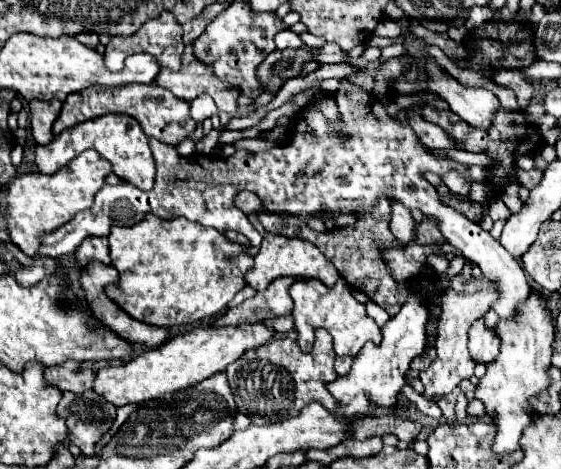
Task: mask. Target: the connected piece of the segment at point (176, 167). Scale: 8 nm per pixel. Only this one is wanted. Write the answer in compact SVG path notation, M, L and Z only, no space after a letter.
M353 58L349 60L349 64L365 70L343 80L341 88L335 92L343 122L339 134L345 134L347 142L339 142L339 138L333 136L333 124L325 120L323 114L311 104L305 114L305 122L309 126L295 126L281 148L259 154L235 152L235 156L231 156L229 160L201 154L183 158L177 154L175 146L151 138L149 144L157 162L155 186L149 192L143 192L129 182L103 186L95 194L95 204L89 210L77 214L69 224L45 234L39 240L37 256L59 258L63 254L75 252L87 236L107 236L109 228L115 224L131 226L131 210L135 212L137 222L143 220L145 214L155 214L161 220L183 216L203 226L213 226L221 232L235 230L239 234L245 234L253 242L253 246L259 246L259 232L247 218L243 218L243 212L233 204L233 198L241 190L255 192L267 212L297 216L321 216L321 210L329 210L335 214L359 212L363 208L371 208L377 198L385 194L391 200L401 200L409 210L419 208L423 214L435 216L449 244L461 250L469 262L475 262L487 278L497 278L499 298L493 304L493 310L499 316L507 318L517 302L523 302L529 296L527 274L523 272L521 264L513 262L513 258L509 258L509 254L505 254L505 250L497 246L497 240L493 240L489 232L485 232L479 224L469 222L463 214L445 206L443 202L437 204L435 188L423 176L419 176L425 170L437 174L449 170L465 172L465 166L447 158L431 156L415 136L403 110L397 114L397 118L391 118L385 112L385 104L393 98L393 80L401 76L403 58L391 58L387 64Z

